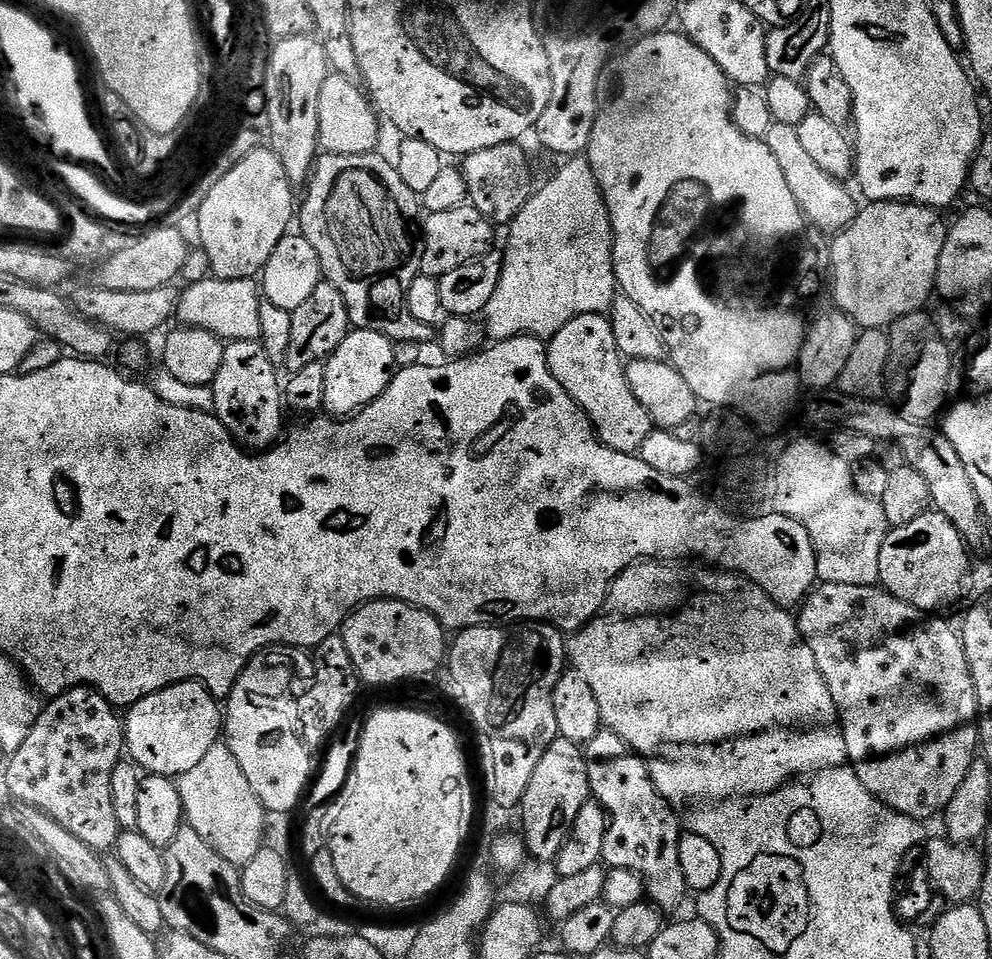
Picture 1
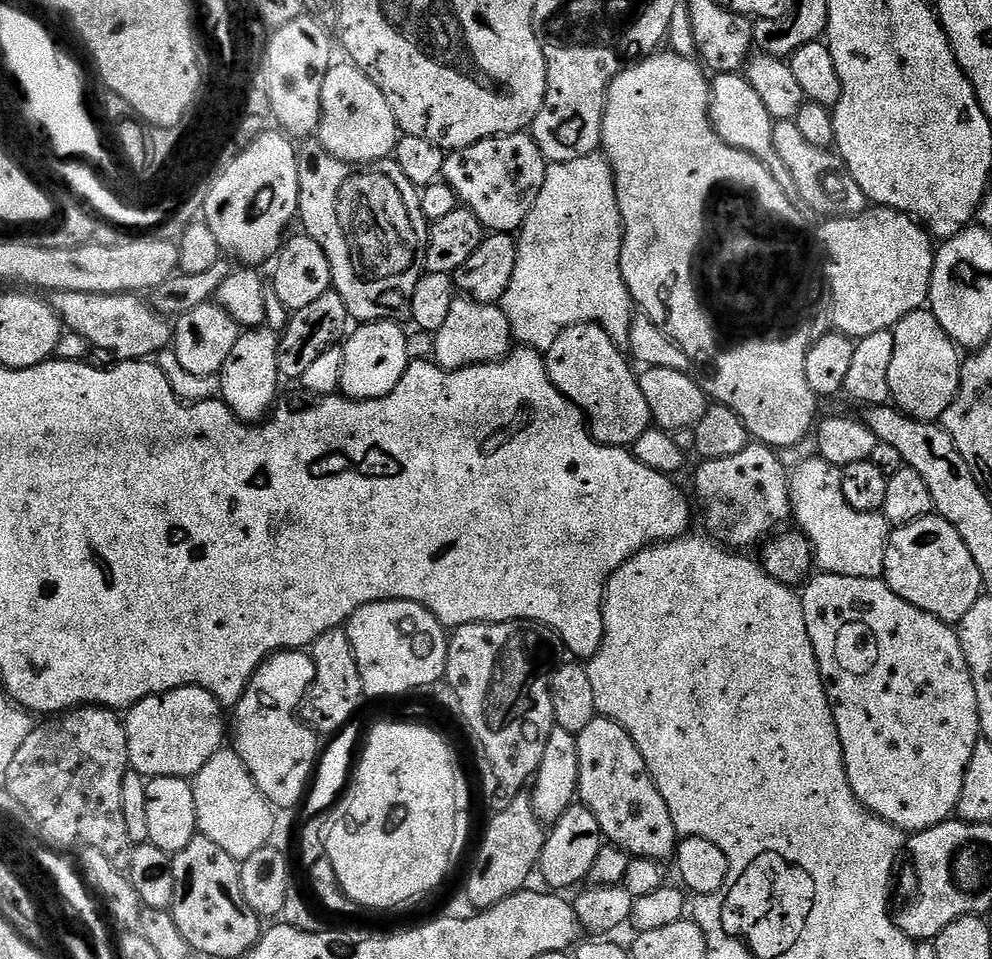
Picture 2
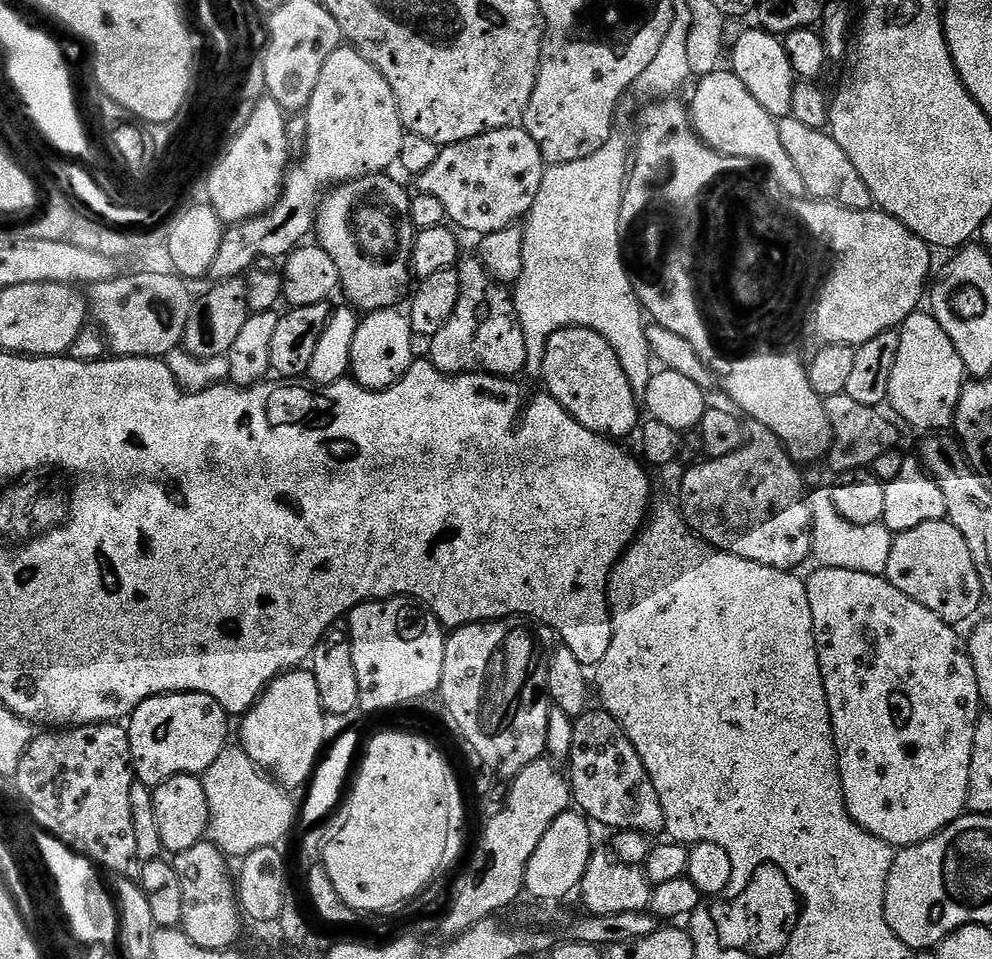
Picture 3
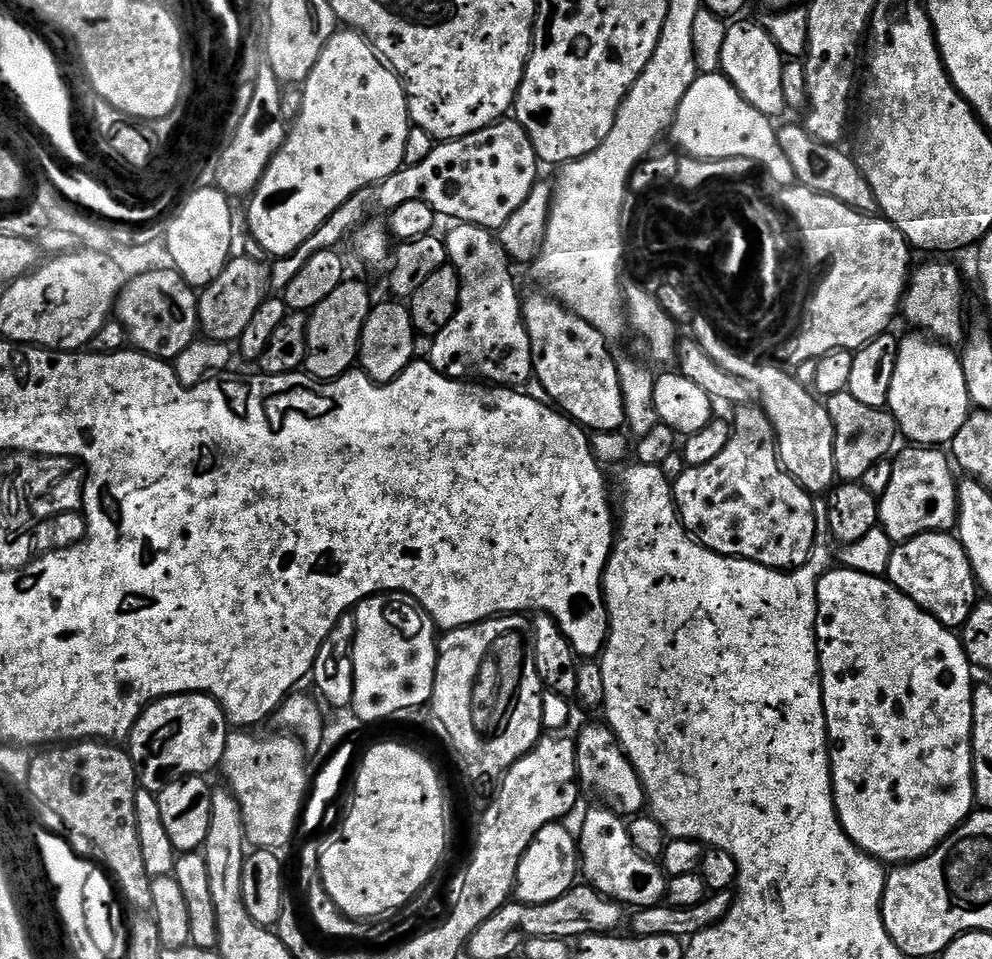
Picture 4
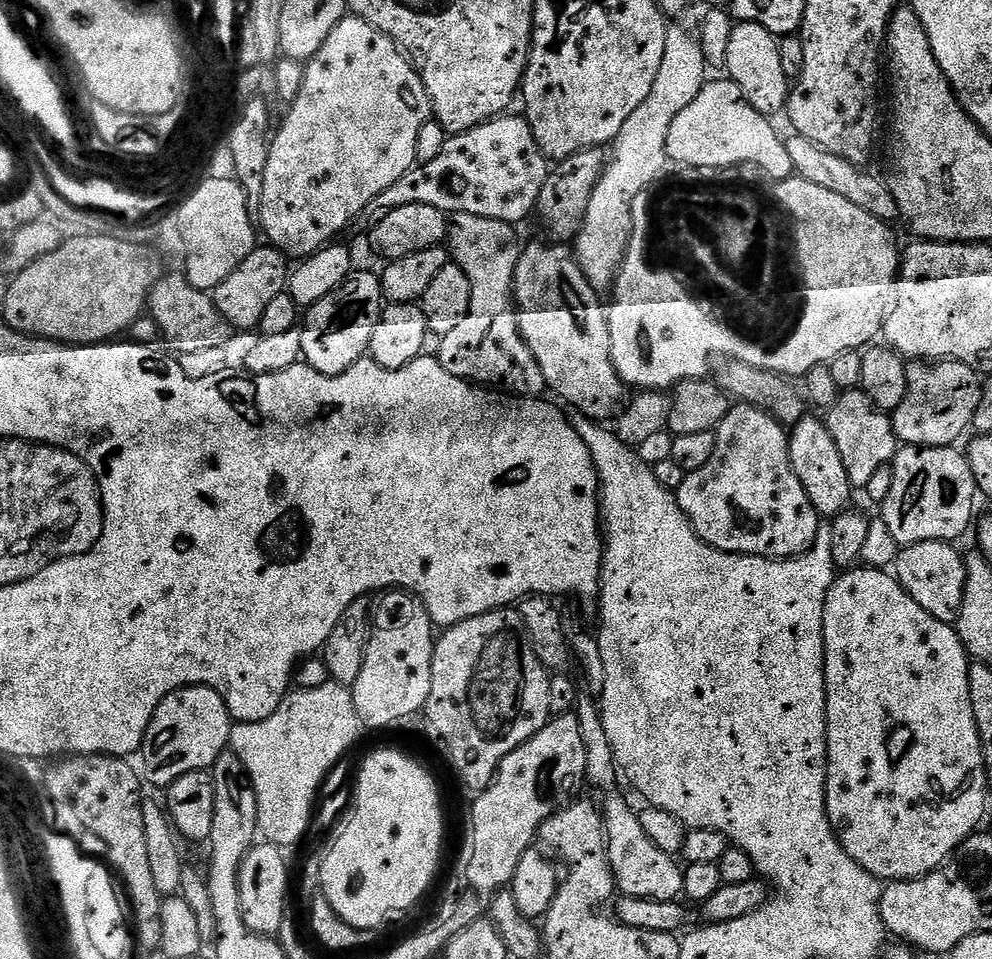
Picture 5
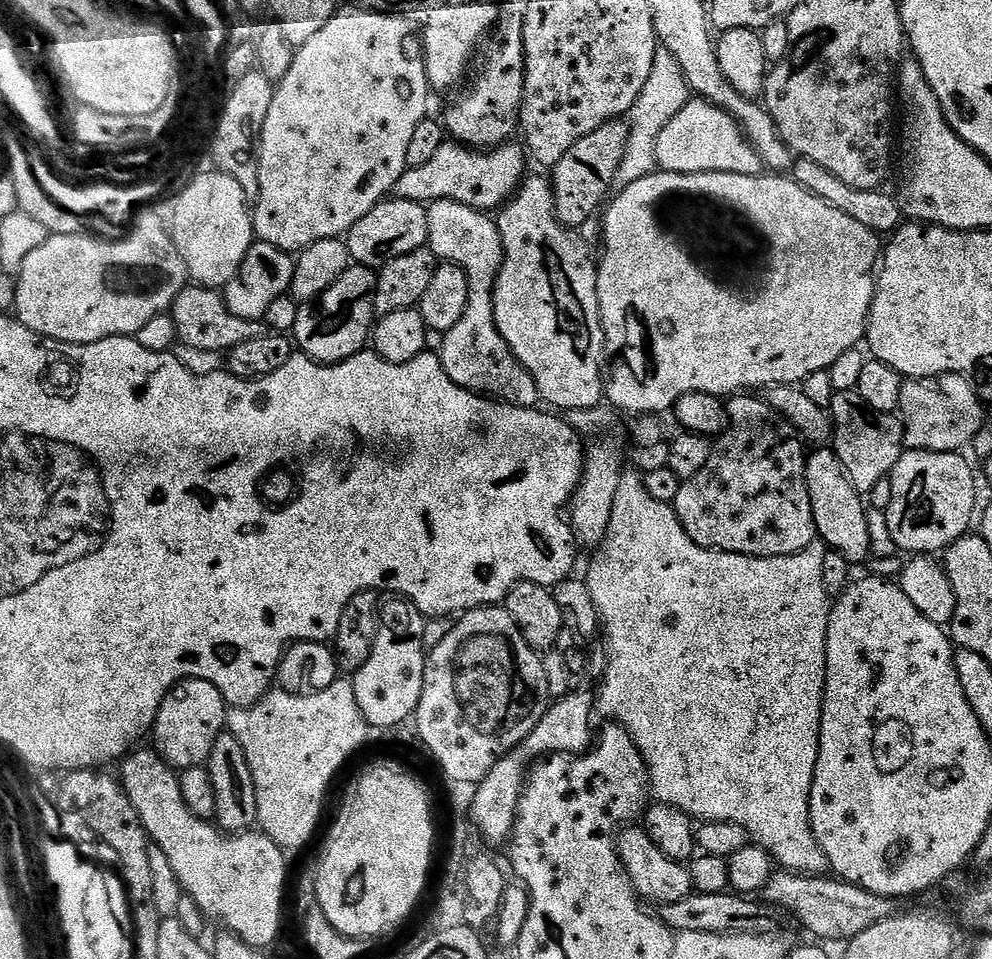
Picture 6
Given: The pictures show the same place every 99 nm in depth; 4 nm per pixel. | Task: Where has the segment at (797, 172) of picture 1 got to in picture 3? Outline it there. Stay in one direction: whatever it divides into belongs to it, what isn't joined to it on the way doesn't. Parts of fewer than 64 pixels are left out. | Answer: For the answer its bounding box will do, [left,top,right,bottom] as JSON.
[776,115,874,212]

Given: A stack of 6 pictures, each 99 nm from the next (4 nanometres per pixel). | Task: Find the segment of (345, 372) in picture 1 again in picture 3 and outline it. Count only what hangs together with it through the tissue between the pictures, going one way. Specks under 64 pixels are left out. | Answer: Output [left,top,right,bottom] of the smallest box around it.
[350,308,414,390]

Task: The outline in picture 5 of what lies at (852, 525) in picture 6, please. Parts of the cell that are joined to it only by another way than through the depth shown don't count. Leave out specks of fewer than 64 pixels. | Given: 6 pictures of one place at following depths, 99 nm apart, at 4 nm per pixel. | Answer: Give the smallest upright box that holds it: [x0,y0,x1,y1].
[788,414,854,518]

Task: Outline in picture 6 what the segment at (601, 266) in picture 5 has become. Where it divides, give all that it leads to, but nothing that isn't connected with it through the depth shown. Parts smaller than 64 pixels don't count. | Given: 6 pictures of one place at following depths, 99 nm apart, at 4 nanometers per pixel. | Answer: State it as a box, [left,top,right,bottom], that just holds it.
[616,46,690,186]

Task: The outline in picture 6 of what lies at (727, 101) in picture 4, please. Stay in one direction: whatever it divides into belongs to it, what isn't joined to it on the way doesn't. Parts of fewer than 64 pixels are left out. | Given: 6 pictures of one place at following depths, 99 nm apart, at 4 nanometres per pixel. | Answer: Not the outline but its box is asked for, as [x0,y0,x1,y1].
[656,98,762,176]

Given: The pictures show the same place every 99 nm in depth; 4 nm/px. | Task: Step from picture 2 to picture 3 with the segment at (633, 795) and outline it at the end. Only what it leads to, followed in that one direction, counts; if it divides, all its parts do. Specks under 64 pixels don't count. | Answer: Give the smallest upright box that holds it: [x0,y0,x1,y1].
[570,710,664,834]

